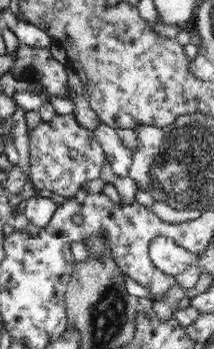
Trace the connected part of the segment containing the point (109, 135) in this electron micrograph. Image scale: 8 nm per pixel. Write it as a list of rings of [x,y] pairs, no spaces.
[[[101,120],[100,126],[93,133],[102,145],[106,159],[111,164],[113,172],[117,176],[124,178],[129,174],[133,149],[123,146],[115,130],[116,128],[109,127]]]

